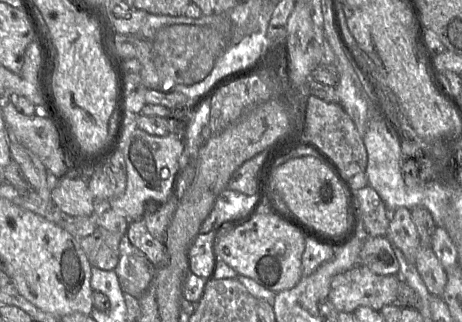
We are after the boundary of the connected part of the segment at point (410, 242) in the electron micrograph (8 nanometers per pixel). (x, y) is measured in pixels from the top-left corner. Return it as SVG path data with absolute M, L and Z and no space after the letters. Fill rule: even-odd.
M399 207L390 214L390 224L385 237L402 251L409 263L415 265L421 241L408 208Z

